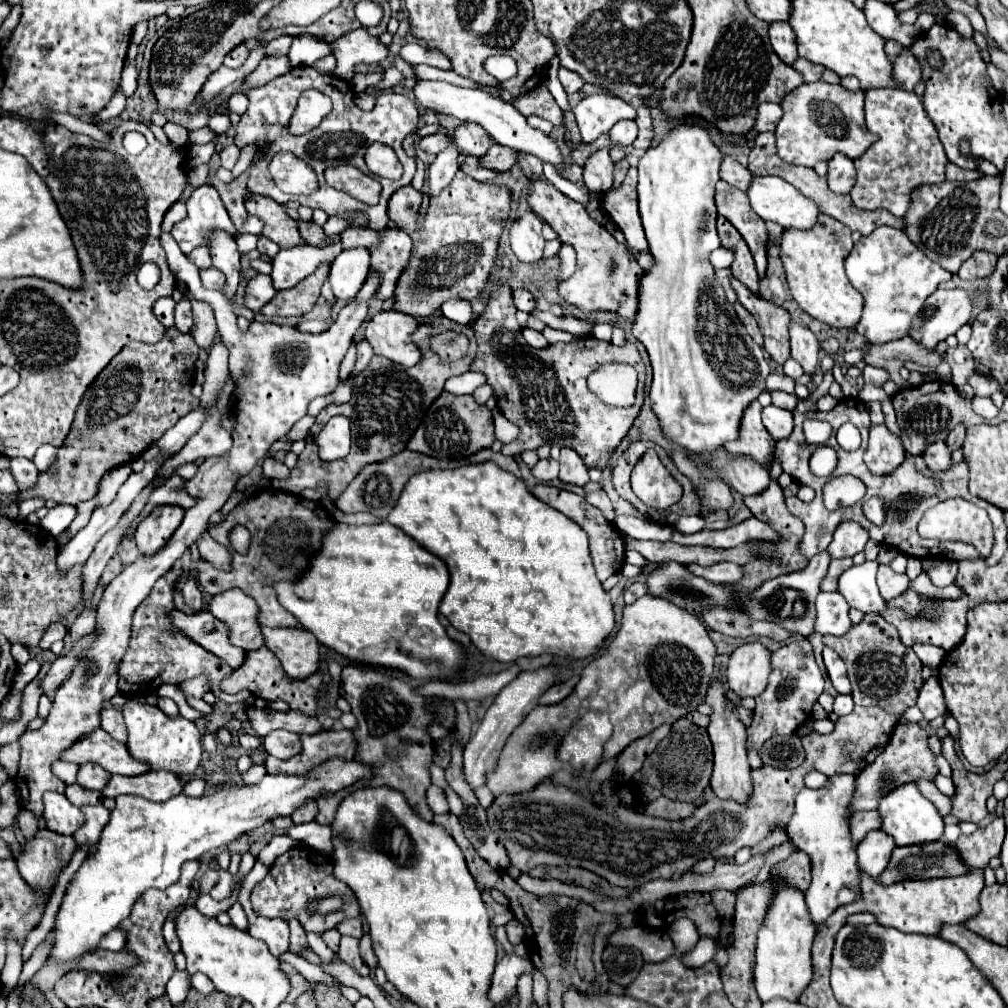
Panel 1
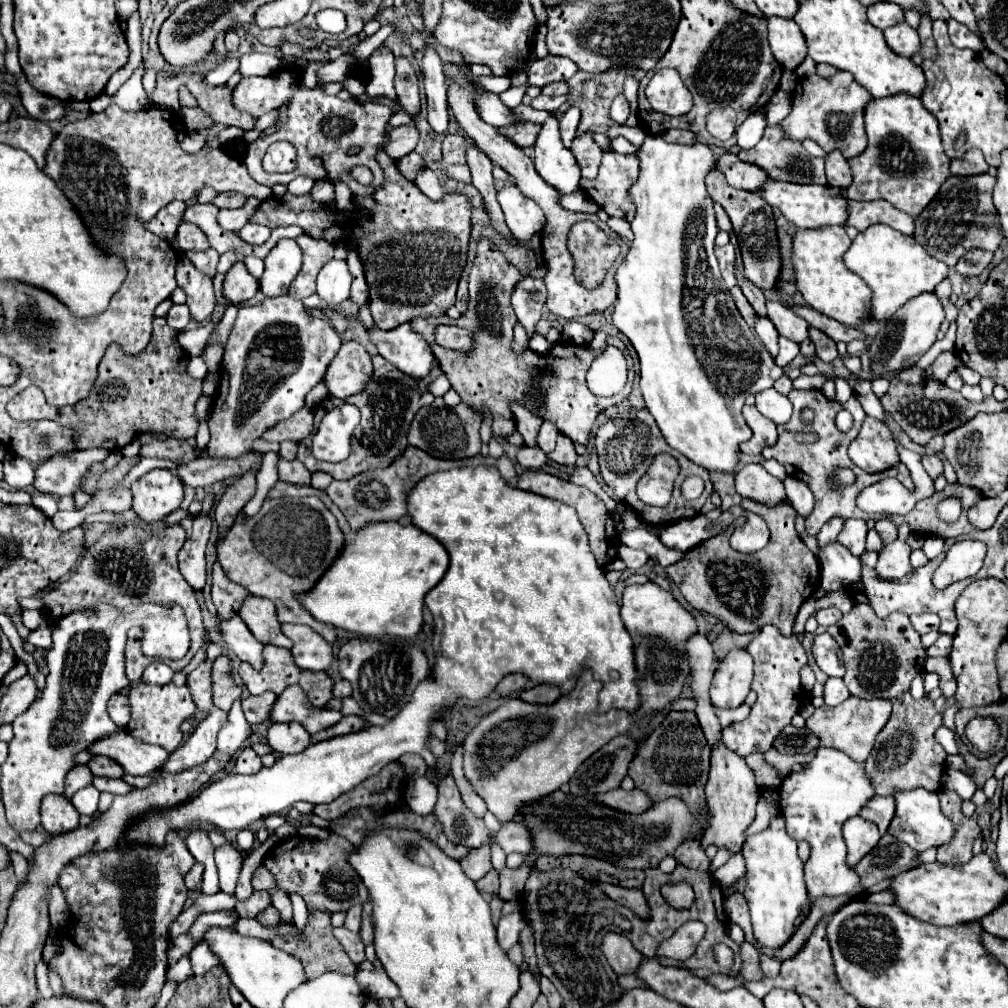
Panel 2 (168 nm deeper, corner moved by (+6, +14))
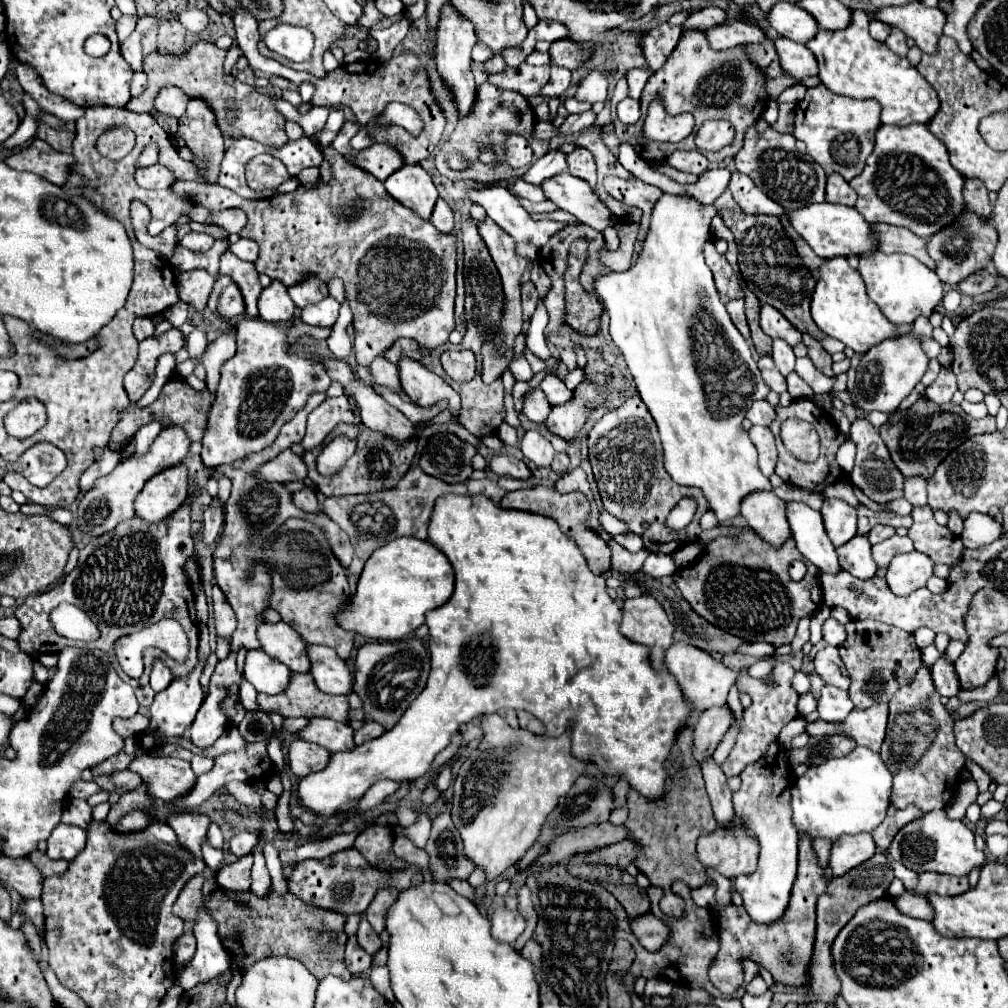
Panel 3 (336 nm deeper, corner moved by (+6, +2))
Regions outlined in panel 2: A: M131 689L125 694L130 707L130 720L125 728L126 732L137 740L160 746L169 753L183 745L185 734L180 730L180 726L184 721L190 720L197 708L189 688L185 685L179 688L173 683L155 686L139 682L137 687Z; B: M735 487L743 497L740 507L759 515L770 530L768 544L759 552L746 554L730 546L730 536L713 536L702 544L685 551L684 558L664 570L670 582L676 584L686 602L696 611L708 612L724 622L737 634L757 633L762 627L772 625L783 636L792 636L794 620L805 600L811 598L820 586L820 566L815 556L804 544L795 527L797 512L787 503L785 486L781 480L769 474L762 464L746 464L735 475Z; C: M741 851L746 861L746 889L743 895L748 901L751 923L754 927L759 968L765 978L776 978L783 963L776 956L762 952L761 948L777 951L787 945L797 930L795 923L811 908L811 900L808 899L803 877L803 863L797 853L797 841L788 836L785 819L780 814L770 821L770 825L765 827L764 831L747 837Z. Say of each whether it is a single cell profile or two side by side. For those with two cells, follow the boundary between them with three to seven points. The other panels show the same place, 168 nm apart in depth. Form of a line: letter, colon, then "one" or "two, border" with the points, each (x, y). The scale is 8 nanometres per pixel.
A: one
B: two, border (743, 498), (748, 497), (767, 504), (786, 501)
C: one

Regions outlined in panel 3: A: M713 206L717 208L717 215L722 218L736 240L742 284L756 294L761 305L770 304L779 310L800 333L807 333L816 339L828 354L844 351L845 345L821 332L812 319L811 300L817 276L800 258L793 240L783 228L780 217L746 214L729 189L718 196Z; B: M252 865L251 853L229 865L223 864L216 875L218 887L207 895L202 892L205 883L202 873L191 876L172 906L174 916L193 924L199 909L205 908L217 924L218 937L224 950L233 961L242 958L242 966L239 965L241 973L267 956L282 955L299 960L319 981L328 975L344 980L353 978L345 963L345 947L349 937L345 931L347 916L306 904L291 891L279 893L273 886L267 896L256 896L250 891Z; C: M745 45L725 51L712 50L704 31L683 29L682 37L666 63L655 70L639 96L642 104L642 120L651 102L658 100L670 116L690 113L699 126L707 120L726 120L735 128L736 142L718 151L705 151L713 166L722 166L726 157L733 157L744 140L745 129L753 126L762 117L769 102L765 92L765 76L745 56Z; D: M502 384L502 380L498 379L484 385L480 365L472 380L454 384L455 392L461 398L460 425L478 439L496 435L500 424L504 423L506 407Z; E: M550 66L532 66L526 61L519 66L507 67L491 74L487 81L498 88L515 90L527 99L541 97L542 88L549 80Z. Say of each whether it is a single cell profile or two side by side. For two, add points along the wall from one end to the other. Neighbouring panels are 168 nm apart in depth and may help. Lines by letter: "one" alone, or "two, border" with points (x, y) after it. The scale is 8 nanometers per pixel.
A: one
B: two, border (218, 887), (234, 889), (249, 890)
C: one
D: one
E: one

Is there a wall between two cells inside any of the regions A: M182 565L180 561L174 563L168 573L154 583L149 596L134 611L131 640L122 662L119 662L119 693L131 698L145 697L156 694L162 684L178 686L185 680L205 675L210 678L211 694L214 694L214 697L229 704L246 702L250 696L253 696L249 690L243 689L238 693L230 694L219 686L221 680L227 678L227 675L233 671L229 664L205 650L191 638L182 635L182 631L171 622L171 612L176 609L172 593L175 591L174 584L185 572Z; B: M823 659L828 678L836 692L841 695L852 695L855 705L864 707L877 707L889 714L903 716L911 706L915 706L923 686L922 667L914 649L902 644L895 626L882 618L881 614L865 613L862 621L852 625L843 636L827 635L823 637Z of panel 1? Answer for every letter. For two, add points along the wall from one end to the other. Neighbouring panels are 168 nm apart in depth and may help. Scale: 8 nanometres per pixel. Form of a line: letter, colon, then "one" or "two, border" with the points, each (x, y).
A: one
B: two, border (825, 646), (830, 647), (844, 663), (851, 694)

